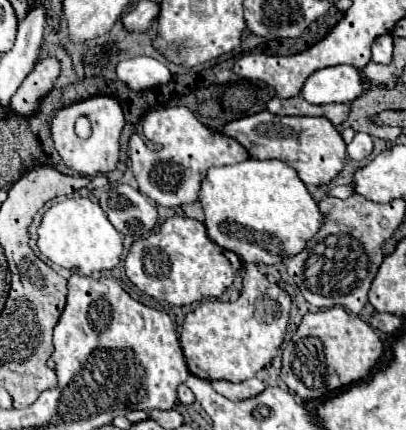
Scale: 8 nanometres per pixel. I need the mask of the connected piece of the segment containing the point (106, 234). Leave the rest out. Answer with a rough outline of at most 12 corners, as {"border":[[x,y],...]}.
{"border":[[90,199],[50,205],[38,249],[82,275],[114,269],[122,235]]}

